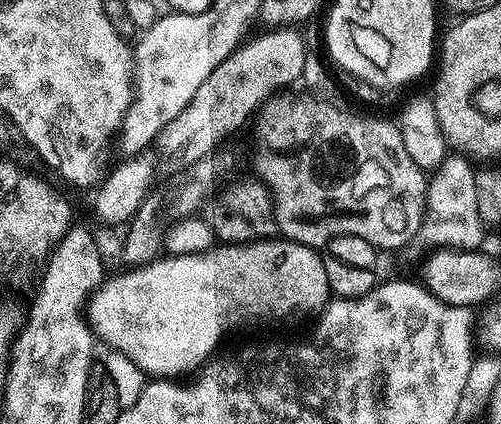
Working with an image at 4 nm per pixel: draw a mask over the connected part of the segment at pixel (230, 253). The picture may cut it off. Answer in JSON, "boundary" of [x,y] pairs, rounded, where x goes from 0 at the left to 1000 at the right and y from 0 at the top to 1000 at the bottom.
{"boundary":[[[523,564],[501,568],[487,578],[435,575],[423,587],[407,587],[401,597],[381,601],[323,604],[319,611],[297,618],[295,625],[275,625],[255,637],[259,644],[236,642],[204,663],[202,675],[186,689],[174,712],[174,755],[186,792],[196,807],[214,814],[220,825],[244,830],[281,868],[283,877],[305,894],[361,894],[367,880],[383,882],[399,873],[427,840],[433,811],[455,790],[457,776],[473,776],[479,767],[497,767],[503,757],[537,757],[543,748],[577,748],[583,738],[625,738],[649,726],[661,708],[653,639],[645,639],[641,597],[617,578],[601,578],[593,568],[575,564]]]}

